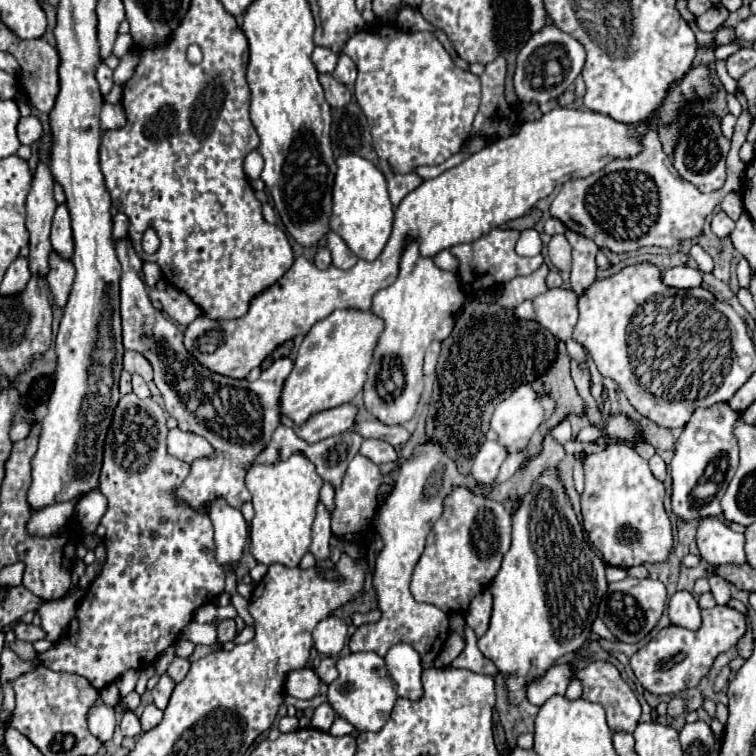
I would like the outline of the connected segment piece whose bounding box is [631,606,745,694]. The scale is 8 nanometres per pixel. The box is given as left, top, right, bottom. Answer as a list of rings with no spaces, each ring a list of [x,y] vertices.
[[[729,606],[701,610],[701,616],[703,626],[697,632],[671,624],[631,656],[631,668],[645,690],[651,694],[673,694],[697,686],[717,654],[727,652],[745,634],[745,616]]]

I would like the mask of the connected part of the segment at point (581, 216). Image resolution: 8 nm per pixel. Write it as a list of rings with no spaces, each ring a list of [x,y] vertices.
[[[745,110],[737,120],[731,150],[726,156],[725,184],[711,194],[701,194],[691,182],[677,174],[671,158],[661,148],[657,132],[651,130],[643,136],[643,150],[635,158],[609,162],[603,170],[581,180],[567,180],[551,204],[551,216],[561,220],[569,230],[591,238],[599,248],[607,248],[615,254],[635,252],[643,246],[669,250],[683,240],[693,240],[703,234],[705,218],[713,208],[745,180],[747,164],[739,160],[737,152],[745,142],[749,126],[751,116]]]

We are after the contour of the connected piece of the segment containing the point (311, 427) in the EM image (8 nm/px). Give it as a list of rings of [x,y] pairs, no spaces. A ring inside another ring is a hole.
[[[341,404],[337,408],[329,408],[329,410],[313,414],[301,426],[293,424],[293,420],[289,420],[287,416],[281,416],[281,422],[285,426],[291,426],[297,432],[297,436],[303,438],[307,444],[315,444],[315,442],[325,440],[329,436],[337,436],[341,432],[351,430],[351,426],[355,422],[355,412],[357,412],[355,406]]]

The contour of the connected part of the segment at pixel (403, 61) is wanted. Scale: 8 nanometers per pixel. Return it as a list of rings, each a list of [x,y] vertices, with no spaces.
[[[385,24],[377,30],[353,34],[341,48],[341,54],[347,54],[357,66],[357,104],[367,116],[377,156],[385,158],[395,174],[415,172],[417,166],[439,166],[463,148],[471,136],[471,126],[481,100],[479,76],[457,68],[433,32],[411,32],[397,24]]]

